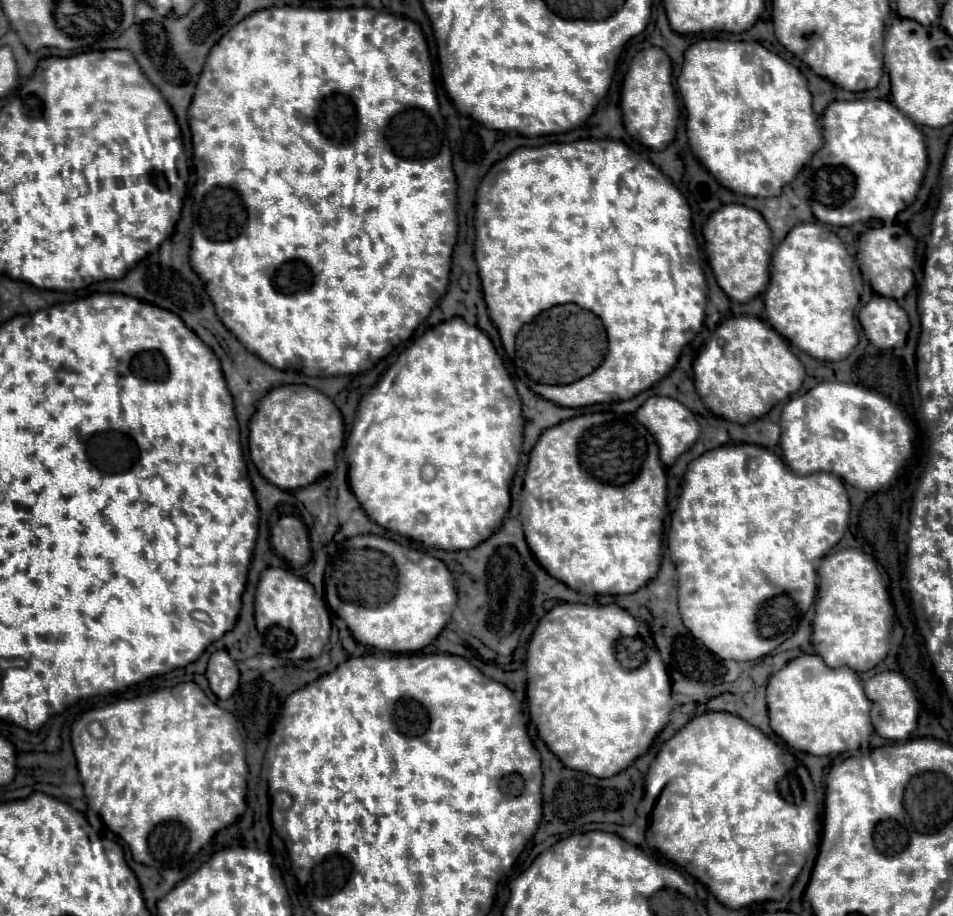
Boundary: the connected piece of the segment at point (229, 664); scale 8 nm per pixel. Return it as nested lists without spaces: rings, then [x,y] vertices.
[[[225,649],[215,651],[209,657],[209,665],[207,665],[205,677],[209,679],[211,691],[219,699],[229,699],[233,695],[233,691],[237,689],[237,685],[239,685],[237,663],[229,657],[229,653]]]

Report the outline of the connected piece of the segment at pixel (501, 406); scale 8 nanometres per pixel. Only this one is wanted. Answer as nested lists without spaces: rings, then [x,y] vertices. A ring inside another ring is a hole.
[[[461,317],[439,323],[405,351],[405,365],[387,393],[375,387],[375,393],[361,399],[344,445],[351,491],[365,513],[389,531],[445,551],[473,549],[501,525],[509,511],[509,481],[519,463],[523,423],[519,395],[515,391],[513,409],[513,381],[489,337]],[[427,465],[435,473],[429,481],[423,477]]]

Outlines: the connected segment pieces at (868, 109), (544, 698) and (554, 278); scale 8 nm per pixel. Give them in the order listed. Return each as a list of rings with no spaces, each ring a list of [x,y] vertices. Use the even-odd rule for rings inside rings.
[[[887,99],[833,101],[823,113],[823,147],[813,155],[815,189],[811,197],[813,215],[829,225],[853,225],[855,221],[894,221],[899,211],[915,201],[927,169],[925,141],[917,125]]]
[[[559,603],[555,605],[549,613],[543,615],[543,619],[539,621],[539,625],[535,627],[529,647],[527,647],[527,705],[529,705],[529,713],[531,713],[531,721],[537,725],[539,737],[547,743],[547,747],[563,761],[565,767],[569,769],[577,769],[583,773],[589,773],[593,777],[613,777],[619,771],[627,769],[639,755],[643,755],[649,745],[653,743],[655,735],[669,723],[669,713],[671,713],[671,681],[665,669],[665,663],[661,661],[661,655],[655,647],[651,647],[645,641],[635,641],[633,639],[653,639],[651,631],[647,637],[647,625],[635,619],[635,627],[633,627],[633,615],[629,615],[625,609],[621,609],[619,605],[579,605],[579,603]]]
[[[588,138],[579,139],[573,143],[519,147],[505,159],[497,161],[487,171],[479,189],[481,189],[481,193],[489,193],[489,197],[477,197],[477,205],[489,205],[489,209],[493,209],[493,213],[489,213],[489,221],[475,221],[475,229],[477,229],[475,261],[479,267],[485,303],[487,303],[491,321],[499,329],[506,352],[515,352],[517,336],[517,357],[521,361],[521,369],[527,373],[527,376],[524,373],[518,375],[532,391],[561,407],[585,407],[585,405],[593,405],[593,403],[611,403],[613,395],[615,395],[615,401],[625,401],[625,399],[633,399],[641,391],[649,389],[653,383],[663,379],[673,369],[681,349],[699,333],[699,329],[703,325],[707,285],[705,285],[705,275],[699,265],[697,241],[691,233],[691,209],[689,209],[685,197],[681,197],[679,189],[673,185],[673,181],[667,175],[663,175],[657,167],[649,163],[649,160],[643,159],[640,154],[621,141]],[[528,377],[541,377],[541,381],[553,381],[553,385],[543,385],[528,379]]]

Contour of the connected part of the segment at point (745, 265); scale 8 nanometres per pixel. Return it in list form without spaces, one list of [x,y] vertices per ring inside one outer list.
[[[729,203],[717,209],[703,227],[705,251],[709,265],[717,277],[717,285],[725,295],[737,303],[747,303],[765,291],[769,283],[769,263],[771,263],[771,229],[759,211],[745,205]]]

